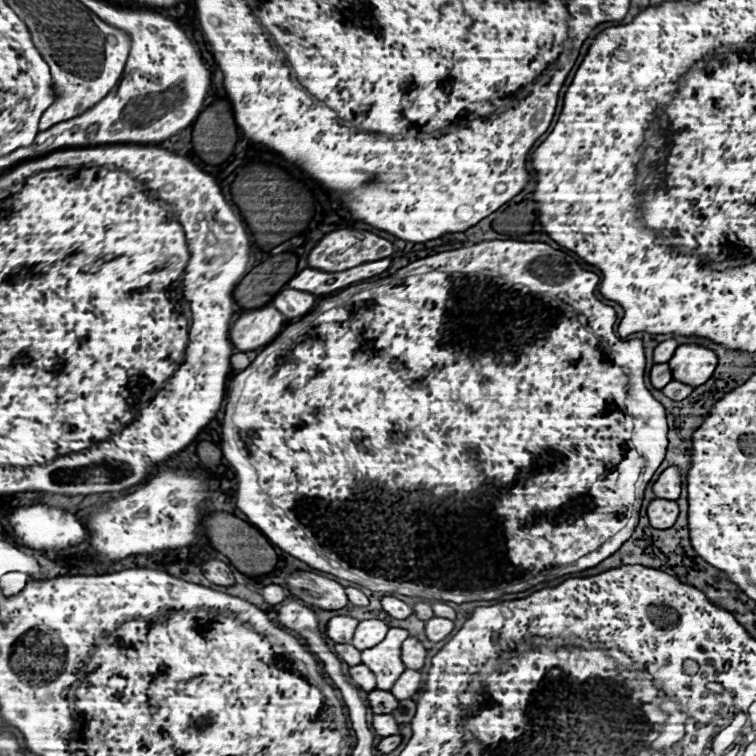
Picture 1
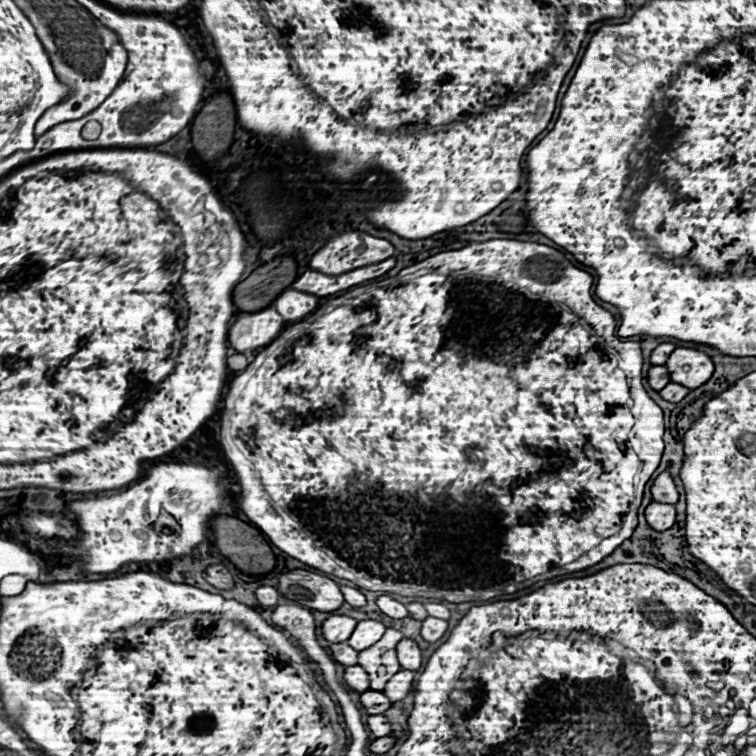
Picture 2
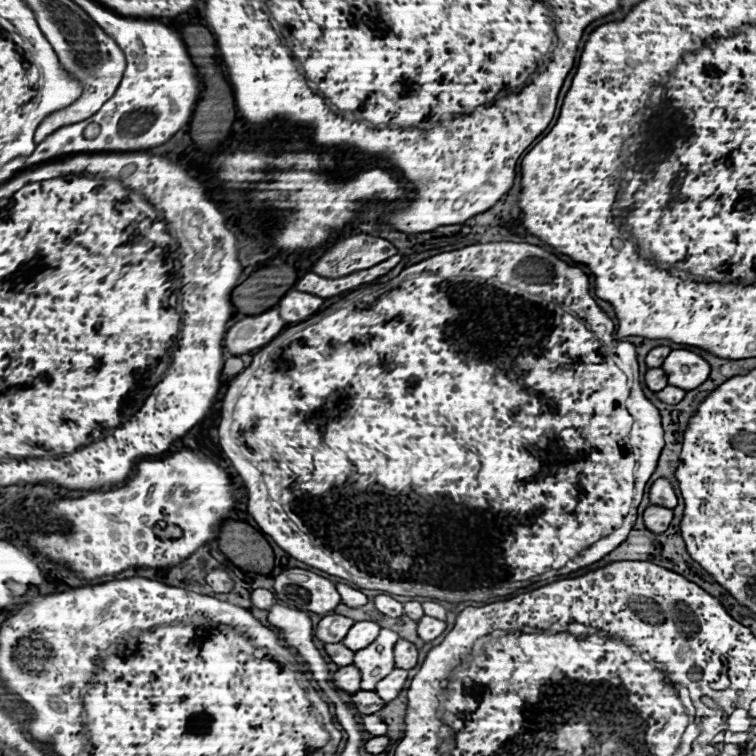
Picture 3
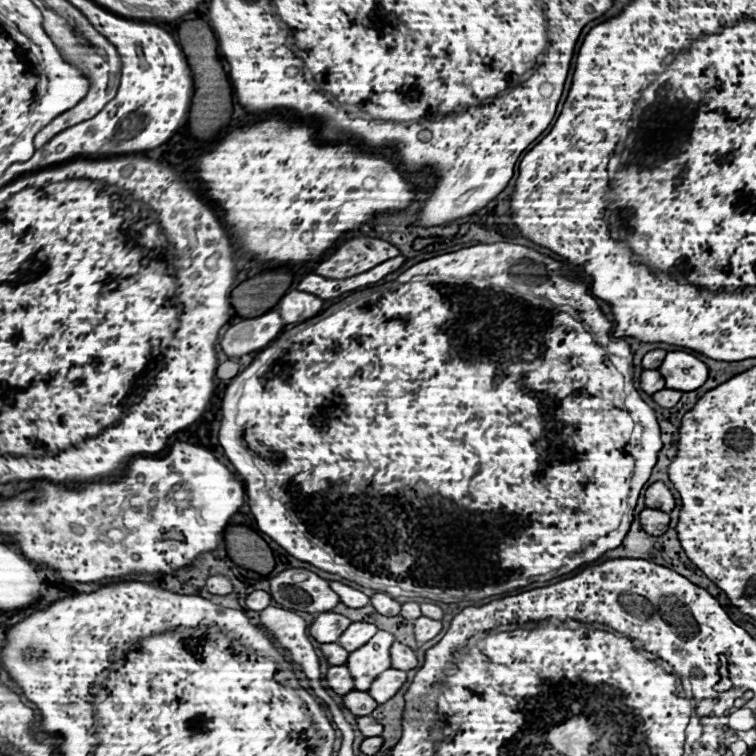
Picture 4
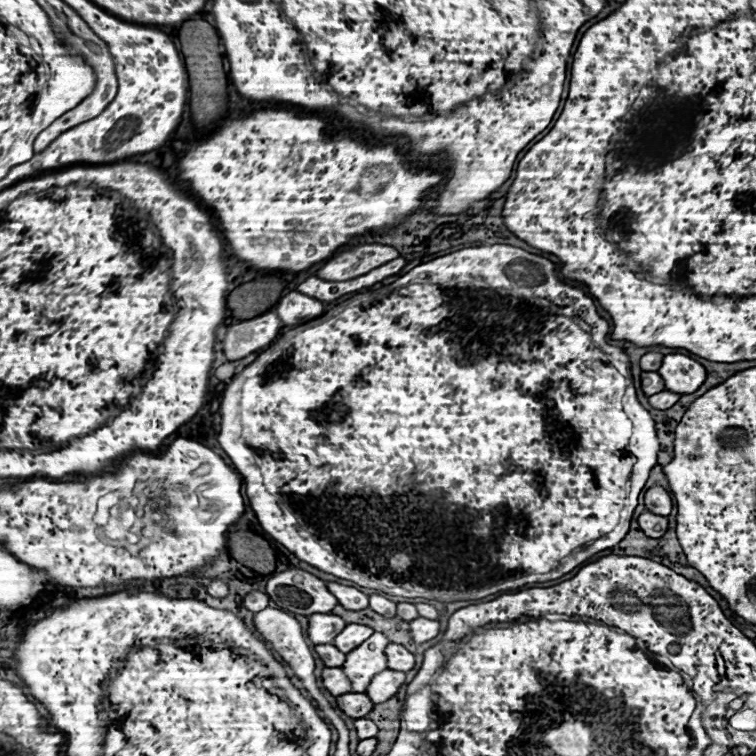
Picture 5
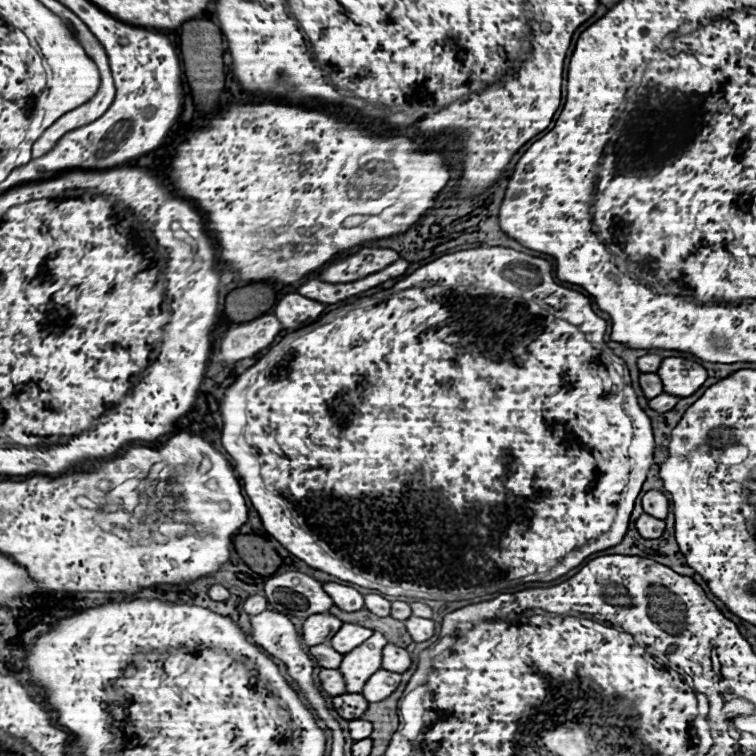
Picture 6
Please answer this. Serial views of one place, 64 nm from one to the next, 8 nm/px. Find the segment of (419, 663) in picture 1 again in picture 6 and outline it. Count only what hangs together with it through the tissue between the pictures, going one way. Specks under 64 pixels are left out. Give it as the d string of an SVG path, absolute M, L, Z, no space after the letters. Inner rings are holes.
M386 644L384 646L384 658L382 658L382 668L384 670L390 670L390 672L406 672L412 664L412 658L410 654L400 648L400 646L394 646L394 644Z

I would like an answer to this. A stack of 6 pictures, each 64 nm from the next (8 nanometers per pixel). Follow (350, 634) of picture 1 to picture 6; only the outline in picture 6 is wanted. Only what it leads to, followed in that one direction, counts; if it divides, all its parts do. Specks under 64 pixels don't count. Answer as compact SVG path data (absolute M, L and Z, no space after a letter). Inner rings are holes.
M312 614L306 618L302 628L304 642L308 646L324 644L330 640L330 636L334 636L334 632L338 632L338 628L342 628L342 624L344 622L332 614Z

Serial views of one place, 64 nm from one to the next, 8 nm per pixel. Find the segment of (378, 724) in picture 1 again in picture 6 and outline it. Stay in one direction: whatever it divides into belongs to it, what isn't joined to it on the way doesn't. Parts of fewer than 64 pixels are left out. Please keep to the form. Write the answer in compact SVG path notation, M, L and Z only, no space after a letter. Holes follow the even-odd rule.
M350 720L350 736L354 740L364 740L370 738L372 734L372 724L366 720Z

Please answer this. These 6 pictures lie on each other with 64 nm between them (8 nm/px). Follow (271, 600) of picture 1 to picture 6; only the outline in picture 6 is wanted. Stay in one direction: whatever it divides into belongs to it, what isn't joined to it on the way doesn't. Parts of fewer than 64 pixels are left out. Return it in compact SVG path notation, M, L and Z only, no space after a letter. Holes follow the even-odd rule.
M262 594L248 596L246 602L244 602L244 610L246 610L250 616L254 616L254 614L266 610L266 606L268 606L268 600L266 600L266 596L262 596Z

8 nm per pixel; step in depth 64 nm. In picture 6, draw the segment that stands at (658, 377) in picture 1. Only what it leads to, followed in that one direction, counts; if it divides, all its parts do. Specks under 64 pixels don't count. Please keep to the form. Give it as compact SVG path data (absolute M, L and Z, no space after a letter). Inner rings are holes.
M640 374L640 386L648 400L650 396L658 396L658 392L662 392L662 382L656 374Z

